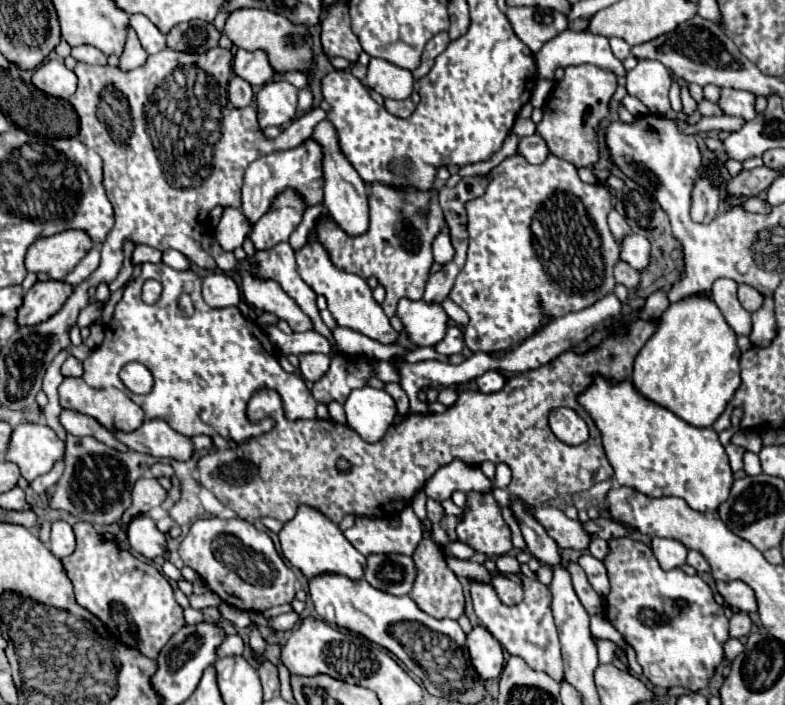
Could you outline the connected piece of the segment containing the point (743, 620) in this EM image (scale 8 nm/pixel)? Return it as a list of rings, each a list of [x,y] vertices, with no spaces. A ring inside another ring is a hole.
[[[739,611],[729,619],[729,635],[731,637],[743,637],[743,635],[747,635],[751,631],[751,627],[753,627],[753,623],[751,623],[747,613]]]

